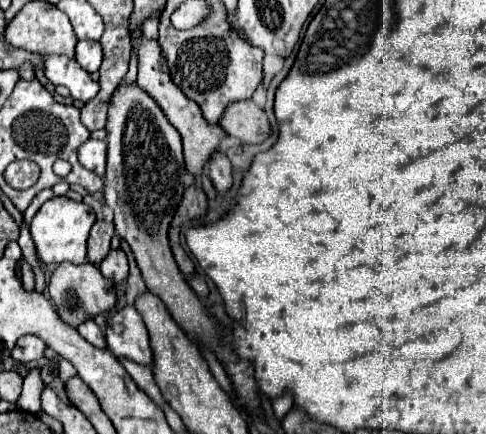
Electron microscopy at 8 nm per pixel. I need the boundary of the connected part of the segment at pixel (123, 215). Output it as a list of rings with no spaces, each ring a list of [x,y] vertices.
[[[123,83],[111,95],[105,131],[107,171],[103,197],[107,205],[113,209],[117,235],[129,243],[141,269],[141,275],[147,283],[147,289],[161,297],[173,319],[187,331],[189,337],[199,339],[203,345],[215,351],[217,359],[221,361],[221,365],[233,381],[237,403],[245,409],[257,409],[259,399],[257,385],[253,381],[253,367],[247,361],[241,361],[237,355],[233,355],[229,345],[217,341],[213,319],[199,303],[199,299],[193,295],[191,287],[185,283],[183,273],[179,271],[169,249],[169,223],[181,201],[185,183],[189,181],[183,161],[181,137],[177,137],[177,129],[173,129],[173,125],[165,121],[165,113],[161,113],[161,107],[157,105],[157,101],[153,101],[153,97],[149,97],[149,93],[143,93],[143,89],[135,83]]]

